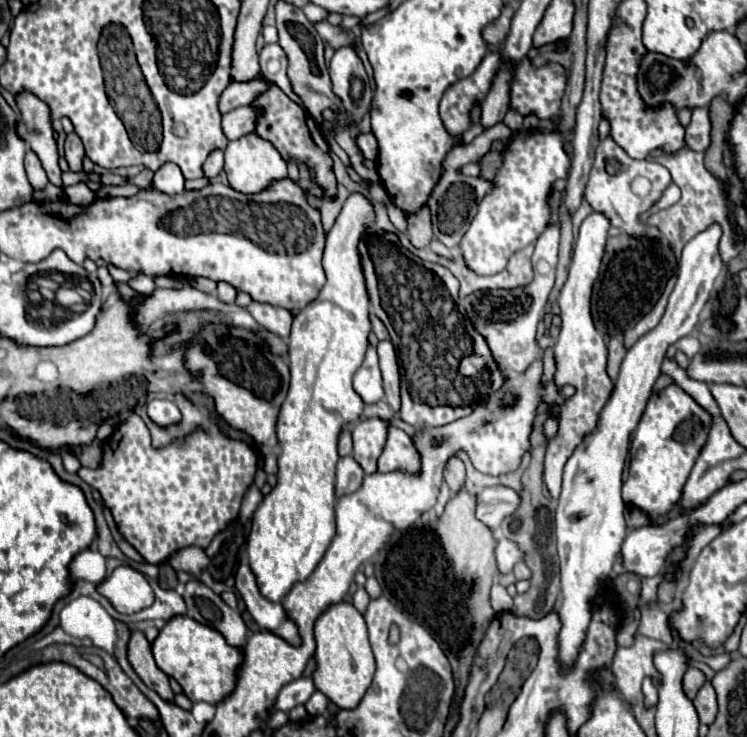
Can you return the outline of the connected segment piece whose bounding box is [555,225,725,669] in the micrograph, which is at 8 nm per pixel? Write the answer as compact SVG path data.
M711 225L685 245L679 259L677 285L669 297L669 305L661 323L627 351L619 377L613 381L609 401L599 413L597 429L583 437L581 445L577 445L565 463L565 485L559 495L555 531L561 561L561 597L557 603L561 629L557 635L557 661L563 669L571 669L583 649L597 589L611 575L613 563L627 533L625 503L621 499L621 475L629 451L629 437L645 411L657 377L661 375L667 347L685 335L698 332L700 322L711 313L709 299L725 267L717 251L719 237L719 225Z

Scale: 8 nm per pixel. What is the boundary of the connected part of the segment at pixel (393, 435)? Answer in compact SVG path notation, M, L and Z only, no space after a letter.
M389 427L387 445L383 449L383 455L379 457L379 473L389 471L405 471L405 473L421 471L421 455L417 453L413 439L397 427Z

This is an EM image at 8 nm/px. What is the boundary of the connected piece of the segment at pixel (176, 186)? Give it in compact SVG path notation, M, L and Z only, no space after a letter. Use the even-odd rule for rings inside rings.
M165 163L155 171L151 189L167 195L177 195L177 193L183 193L183 183L185 179L181 175L181 169L175 163Z

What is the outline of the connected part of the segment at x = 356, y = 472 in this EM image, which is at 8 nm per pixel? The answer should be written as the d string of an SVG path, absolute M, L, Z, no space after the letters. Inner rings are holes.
M353 455L339 457L339 461L337 461L335 493L341 497L341 495L347 495L347 493L357 491L361 487L363 477L365 477L365 473L363 473L361 465L353 459Z

